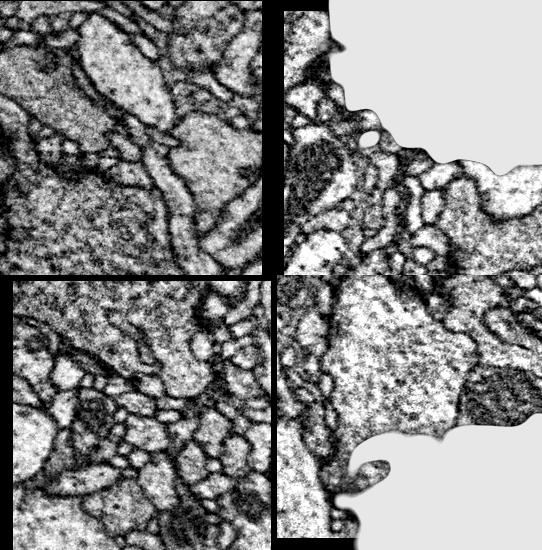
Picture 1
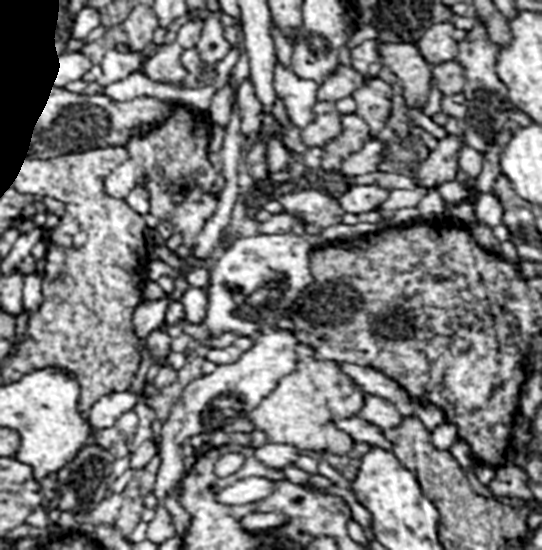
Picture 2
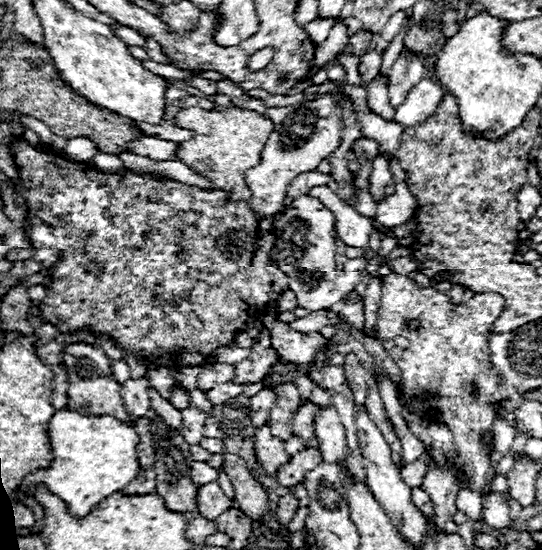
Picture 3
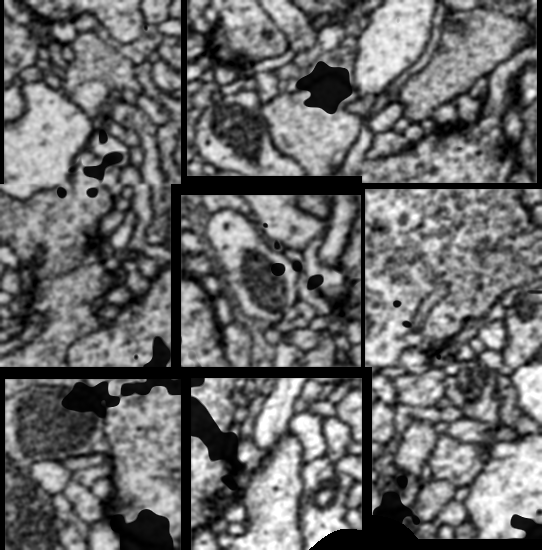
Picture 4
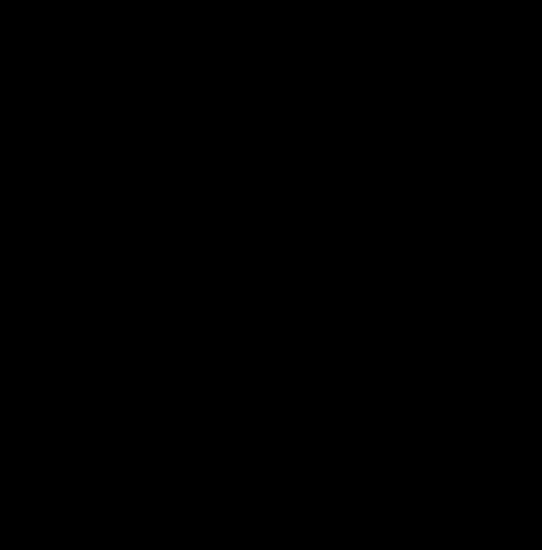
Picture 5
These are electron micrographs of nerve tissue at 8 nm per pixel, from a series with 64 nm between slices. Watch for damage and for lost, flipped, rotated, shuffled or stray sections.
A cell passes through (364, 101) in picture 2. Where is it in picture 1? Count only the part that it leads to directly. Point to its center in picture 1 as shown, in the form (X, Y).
(191, 461)

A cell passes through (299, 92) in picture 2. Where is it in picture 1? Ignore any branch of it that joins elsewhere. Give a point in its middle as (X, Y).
(263, 437)

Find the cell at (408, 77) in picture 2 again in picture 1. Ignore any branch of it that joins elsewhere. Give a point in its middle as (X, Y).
(157, 480)

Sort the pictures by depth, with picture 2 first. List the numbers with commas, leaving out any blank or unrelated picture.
2, 3, 4, 1

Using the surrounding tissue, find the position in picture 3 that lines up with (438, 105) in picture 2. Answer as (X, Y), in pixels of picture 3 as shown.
(220, 469)

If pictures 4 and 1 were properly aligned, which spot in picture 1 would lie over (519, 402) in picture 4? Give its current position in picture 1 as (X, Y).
(57, 453)

